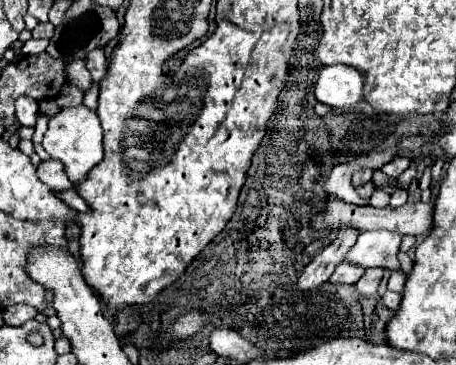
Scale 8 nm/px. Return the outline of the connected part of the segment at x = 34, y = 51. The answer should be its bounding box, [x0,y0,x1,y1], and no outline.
[21,39,49,55]

